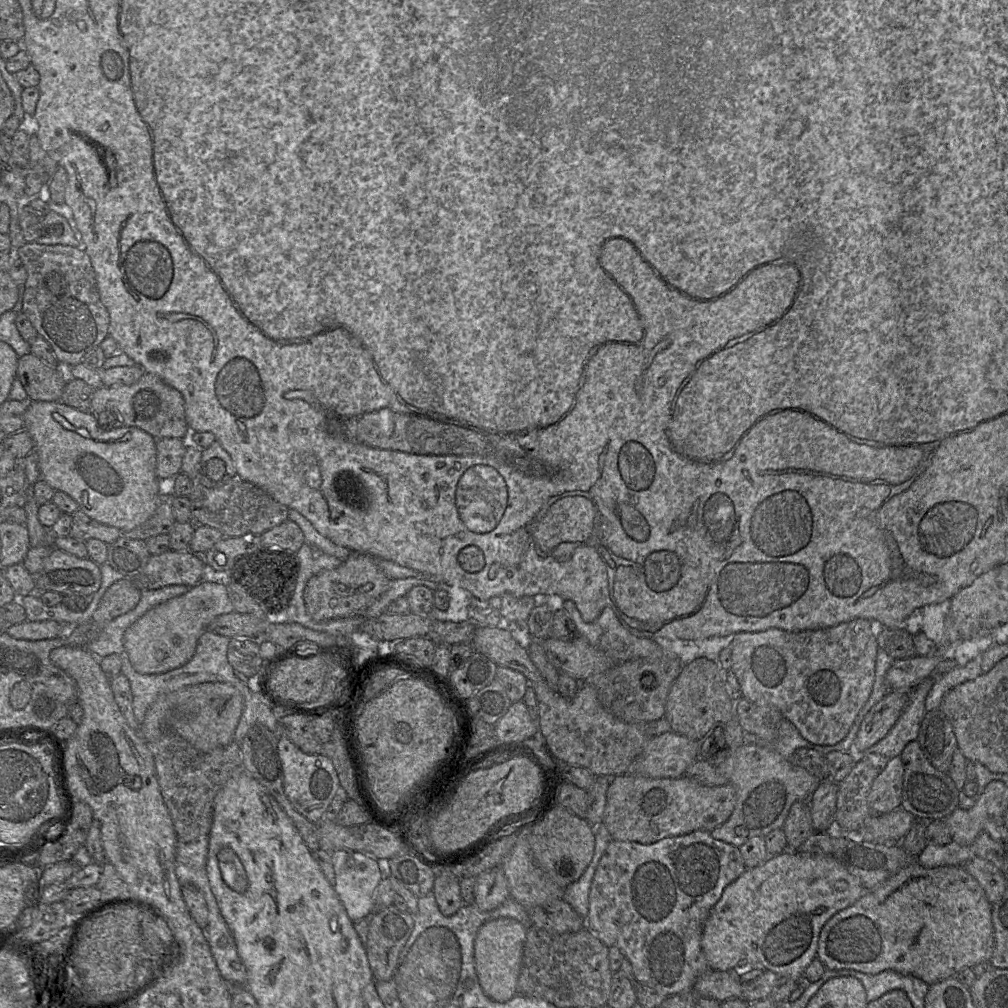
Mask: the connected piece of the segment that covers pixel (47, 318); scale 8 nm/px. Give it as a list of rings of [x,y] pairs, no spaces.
[[[27,242],[14,255],[19,258],[26,271],[22,313],[29,319],[38,335],[42,336],[52,347],[59,363],[75,366],[82,363],[84,356],[98,347],[109,335],[109,312],[100,300],[93,266],[88,254],[82,247],[67,245],[44,245]]]

